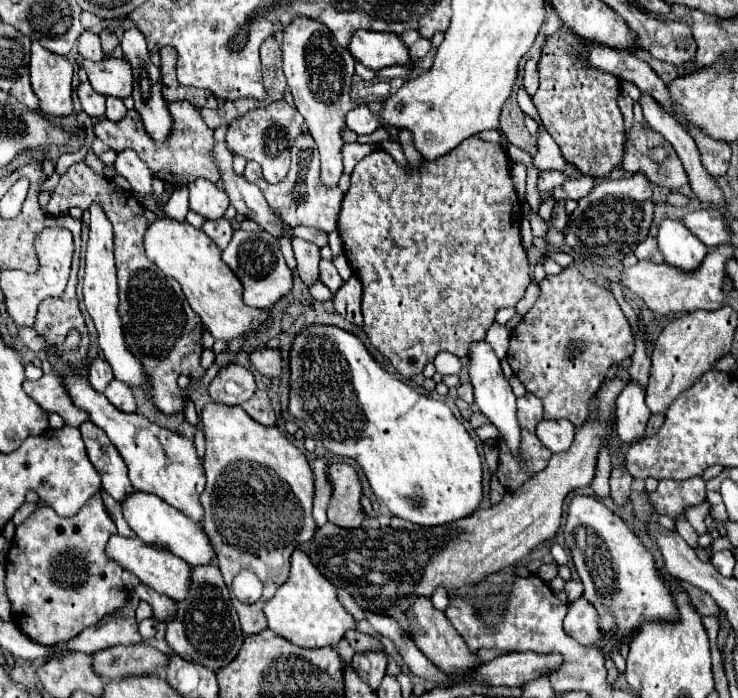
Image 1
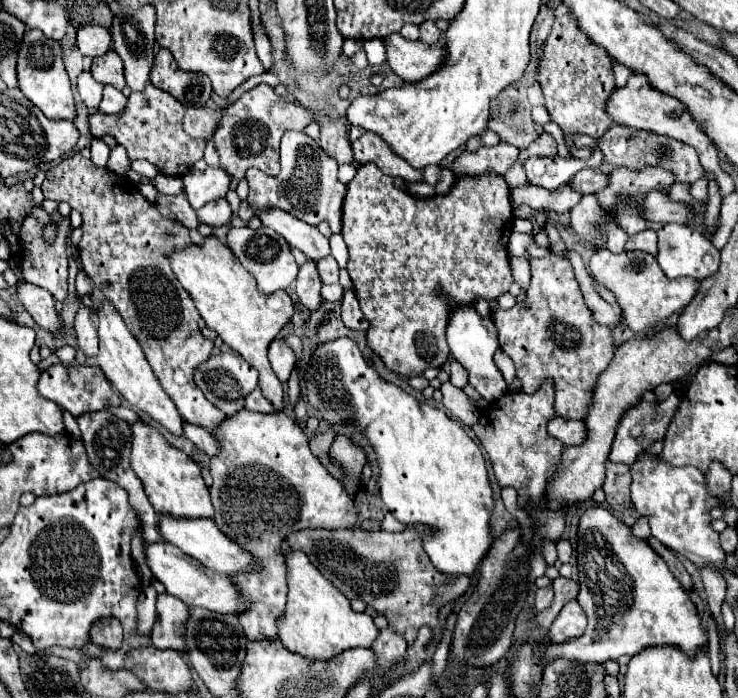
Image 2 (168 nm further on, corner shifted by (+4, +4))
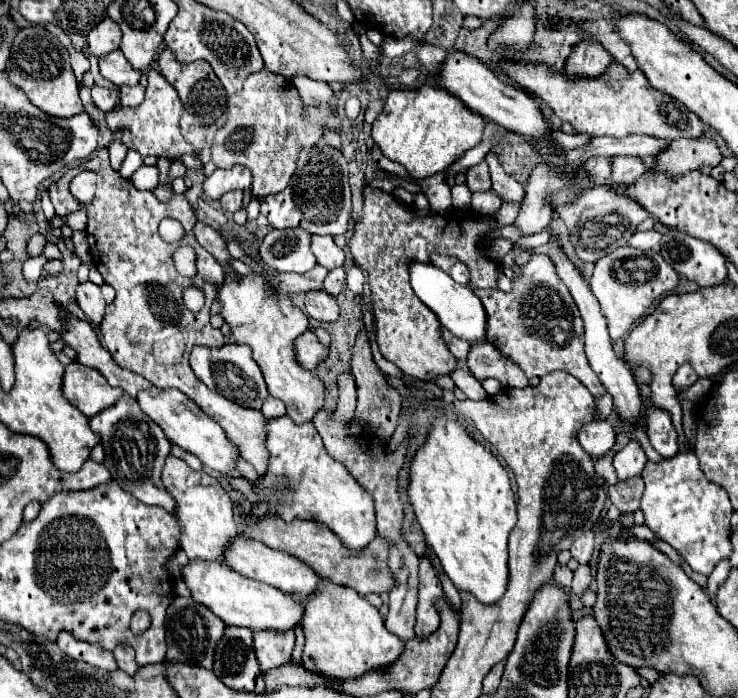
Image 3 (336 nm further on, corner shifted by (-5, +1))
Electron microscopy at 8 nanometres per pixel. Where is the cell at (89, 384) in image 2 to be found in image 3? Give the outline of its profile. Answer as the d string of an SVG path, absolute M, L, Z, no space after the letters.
M72 361L66 365L64 373L64 395L84 415L94 417L102 409L114 405L122 395L122 389L108 385L108 381L104 381L96 369L88 369L78 361Z

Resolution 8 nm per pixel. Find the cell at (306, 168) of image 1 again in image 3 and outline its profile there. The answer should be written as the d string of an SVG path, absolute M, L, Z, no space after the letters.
M318 143L310 149L302 149L298 157L296 173L292 175L288 187L280 193L262 199L262 211L274 229L302 227L314 235L340 235L346 233L350 223L350 185L348 185L348 163L344 155Z

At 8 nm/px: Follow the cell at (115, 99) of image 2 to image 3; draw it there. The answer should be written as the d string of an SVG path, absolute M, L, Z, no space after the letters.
M134 85L134 87L122 87L120 89L120 99L124 107L136 107L142 103L144 99L144 87L142 85Z

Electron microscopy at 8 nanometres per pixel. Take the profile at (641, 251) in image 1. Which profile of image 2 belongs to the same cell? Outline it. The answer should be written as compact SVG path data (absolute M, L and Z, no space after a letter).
M643 230L635 236L629 236L627 244L625 244L627 250L641 250L641 252L649 252L649 254L657 254L657 232L653 230Z

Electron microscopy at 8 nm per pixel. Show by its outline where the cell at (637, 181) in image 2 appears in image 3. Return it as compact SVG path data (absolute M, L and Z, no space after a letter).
M700 137L698 141L692 139L678 139L670 147L670 151L658 157L658 169L668 175L680 175L698 167L716 167L720 164L720 149L714 139Z

